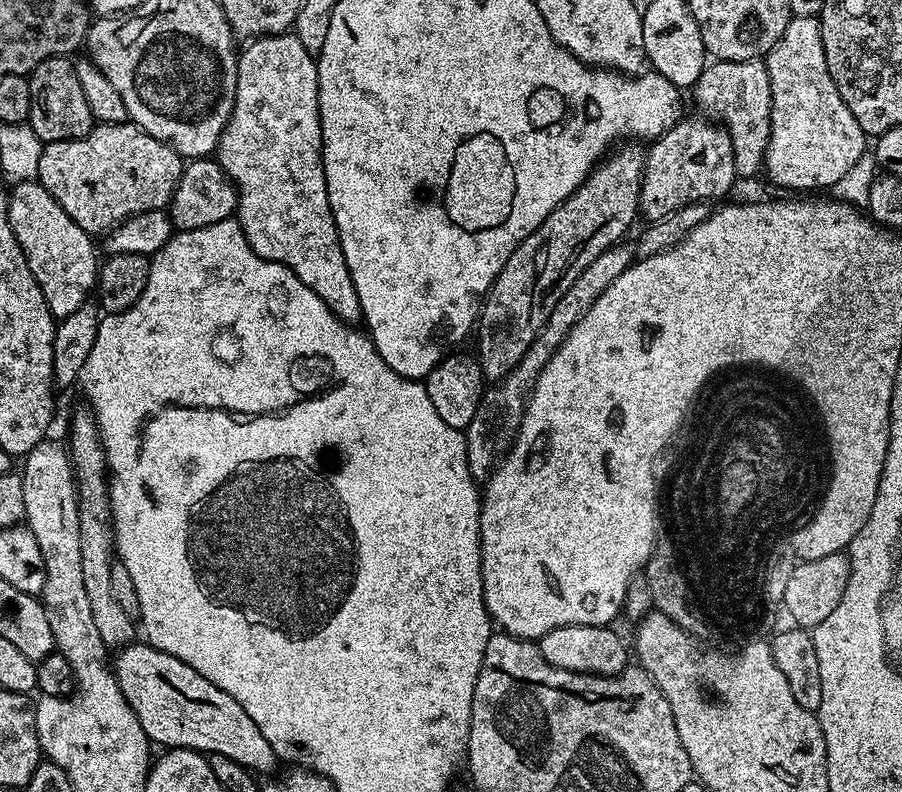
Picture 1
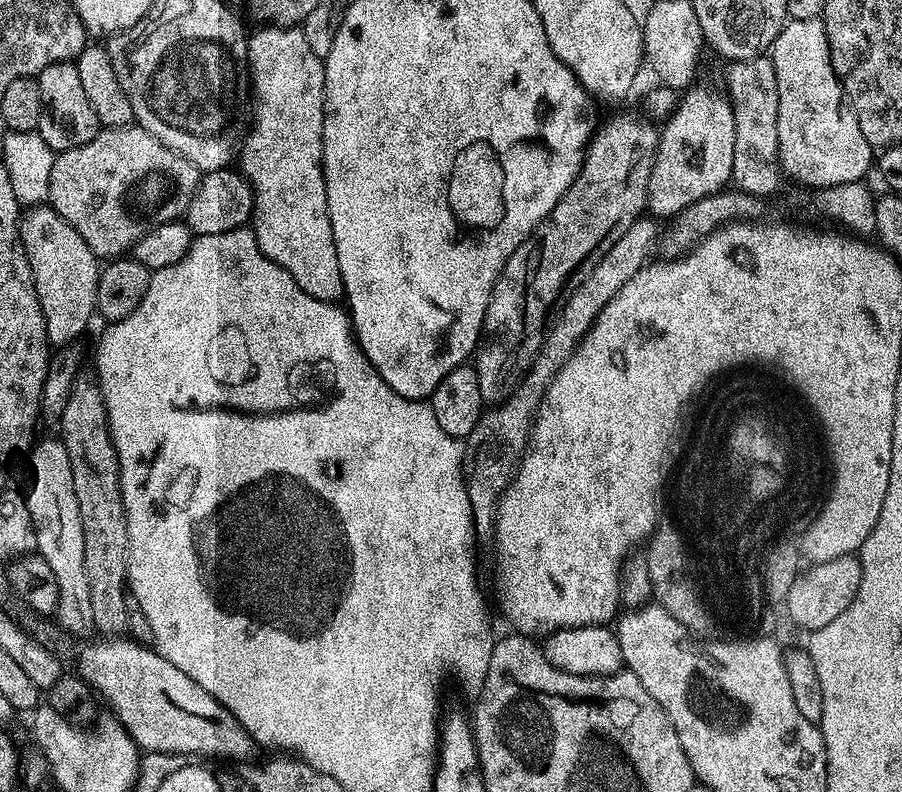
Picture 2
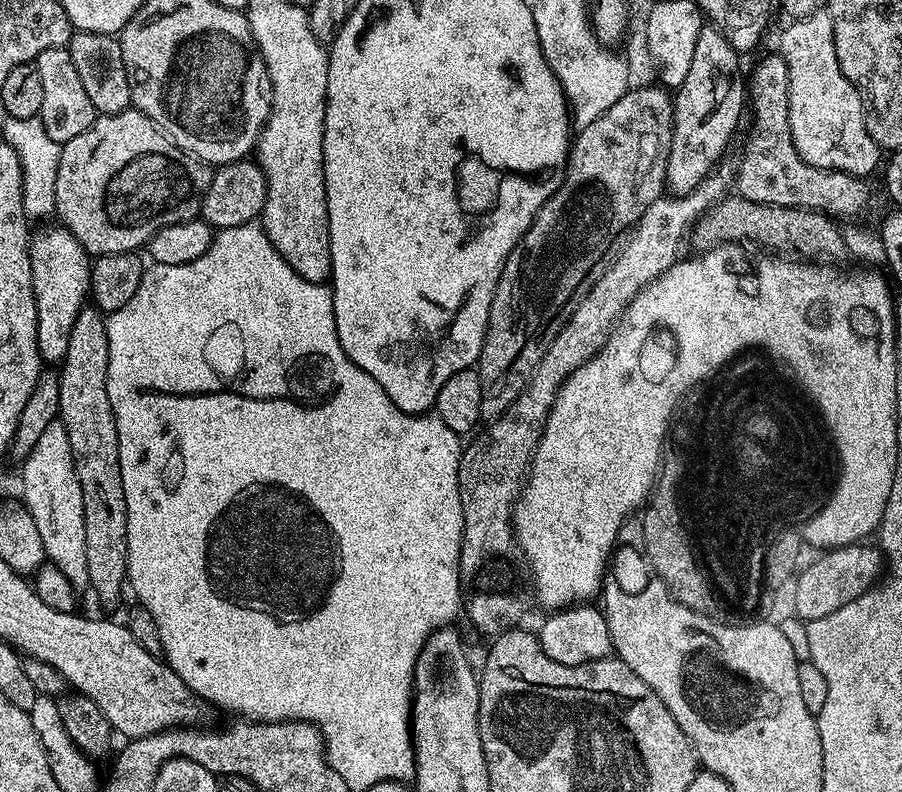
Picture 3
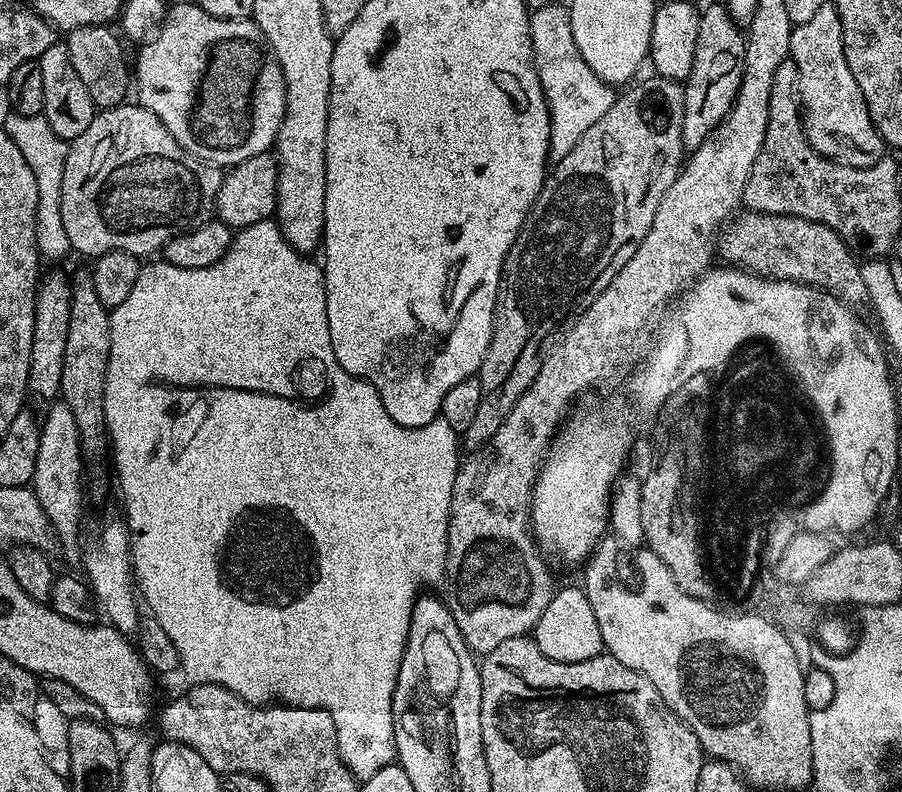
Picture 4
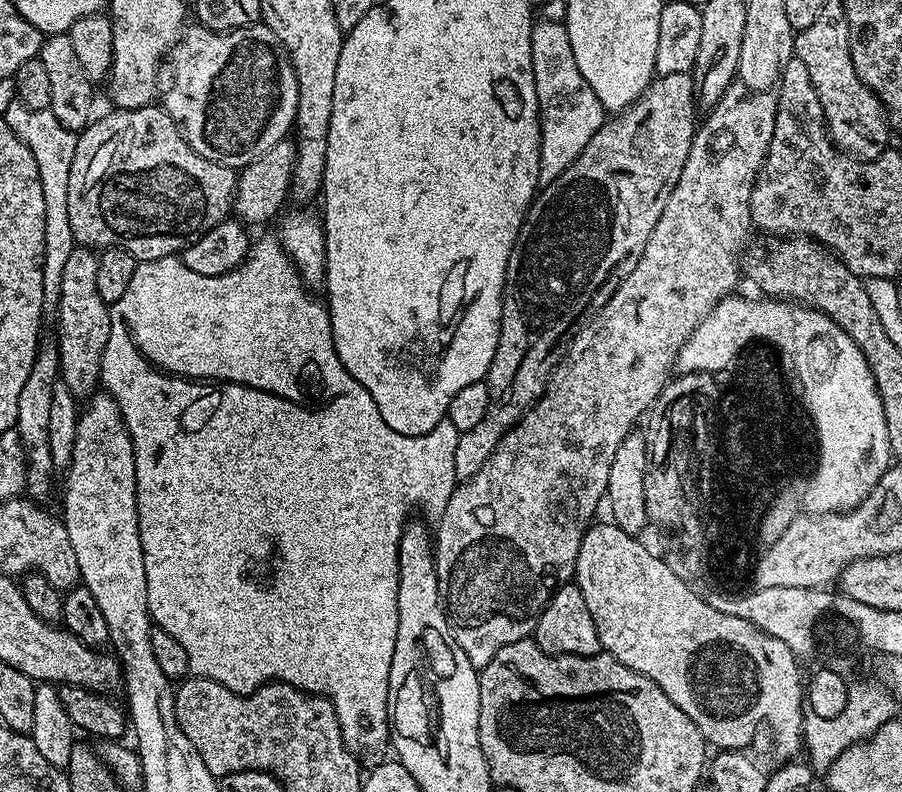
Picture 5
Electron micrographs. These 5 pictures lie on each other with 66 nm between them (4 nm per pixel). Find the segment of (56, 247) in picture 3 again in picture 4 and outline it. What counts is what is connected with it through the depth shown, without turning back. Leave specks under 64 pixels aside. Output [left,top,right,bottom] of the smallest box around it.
[28,272,72,402]

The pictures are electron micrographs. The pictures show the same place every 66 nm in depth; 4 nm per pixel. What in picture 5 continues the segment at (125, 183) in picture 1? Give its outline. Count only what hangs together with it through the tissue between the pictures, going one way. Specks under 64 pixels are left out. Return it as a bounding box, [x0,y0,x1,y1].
[66,107,237,262]

